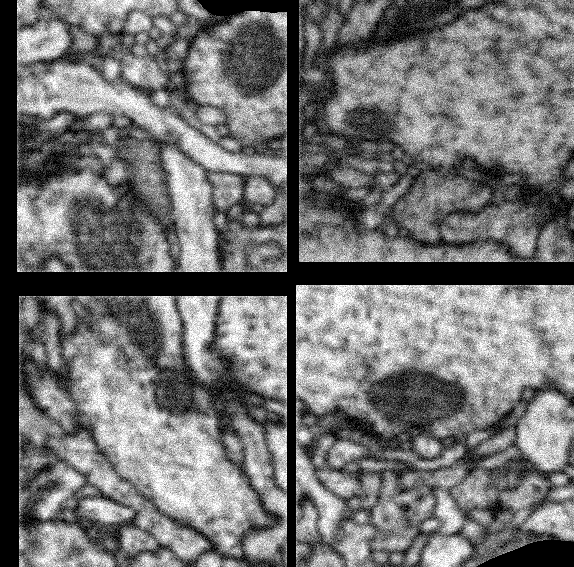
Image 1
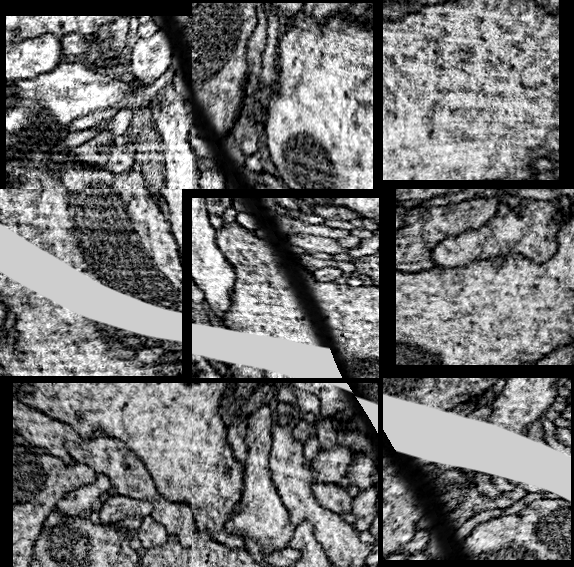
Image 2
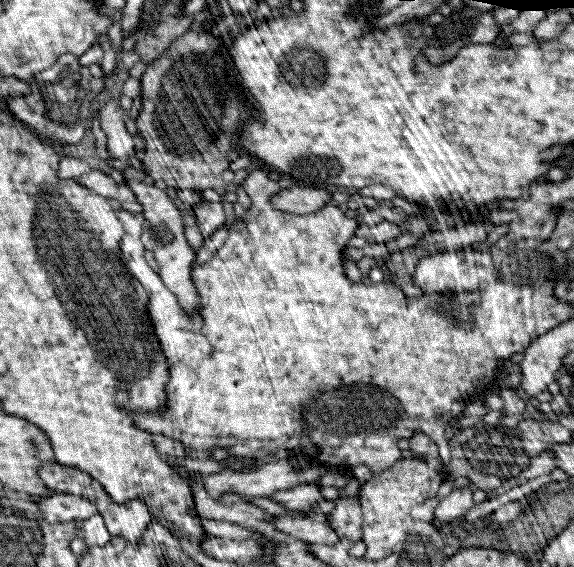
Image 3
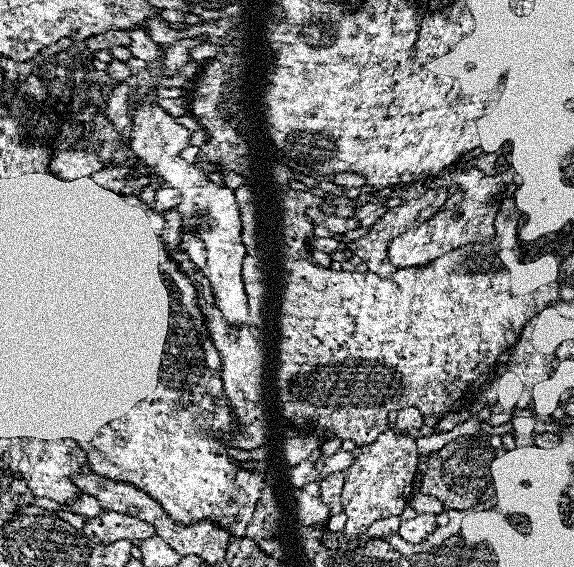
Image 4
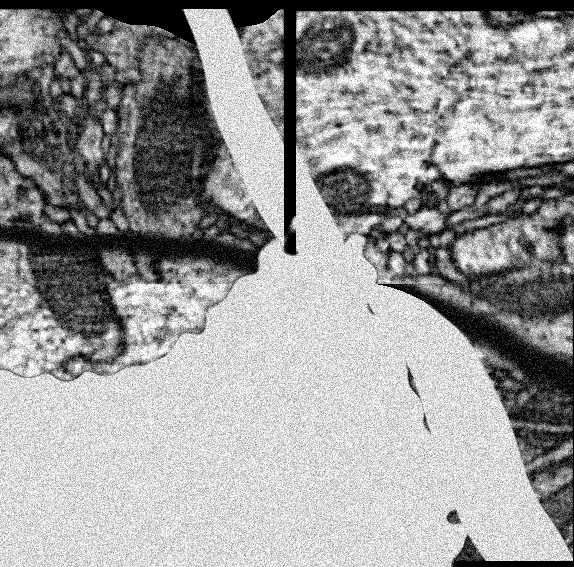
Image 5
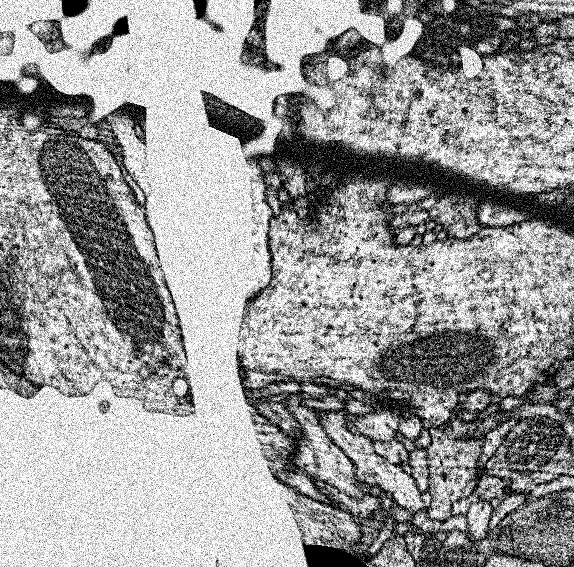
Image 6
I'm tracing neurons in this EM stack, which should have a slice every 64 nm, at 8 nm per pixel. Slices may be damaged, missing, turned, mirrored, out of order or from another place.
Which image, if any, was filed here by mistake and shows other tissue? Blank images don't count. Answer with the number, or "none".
none

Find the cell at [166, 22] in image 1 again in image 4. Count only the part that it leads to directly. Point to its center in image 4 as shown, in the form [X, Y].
[147, 50]

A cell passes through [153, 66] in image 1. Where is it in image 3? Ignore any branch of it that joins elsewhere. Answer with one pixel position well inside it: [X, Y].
[102, 139]

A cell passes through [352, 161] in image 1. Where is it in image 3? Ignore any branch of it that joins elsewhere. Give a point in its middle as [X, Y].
[280, 342]

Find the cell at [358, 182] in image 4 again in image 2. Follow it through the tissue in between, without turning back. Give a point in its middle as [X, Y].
[338, 214]

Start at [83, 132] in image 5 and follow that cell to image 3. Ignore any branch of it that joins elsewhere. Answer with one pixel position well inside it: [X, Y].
[121, 144]

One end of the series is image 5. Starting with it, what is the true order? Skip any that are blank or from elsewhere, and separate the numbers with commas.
5, 3, 4, 6, 2, 1

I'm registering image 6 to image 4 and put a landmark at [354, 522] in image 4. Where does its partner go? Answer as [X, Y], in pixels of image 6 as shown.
[436, 506]

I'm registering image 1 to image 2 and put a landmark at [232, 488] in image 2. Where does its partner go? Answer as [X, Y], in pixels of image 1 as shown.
[246, 502]

